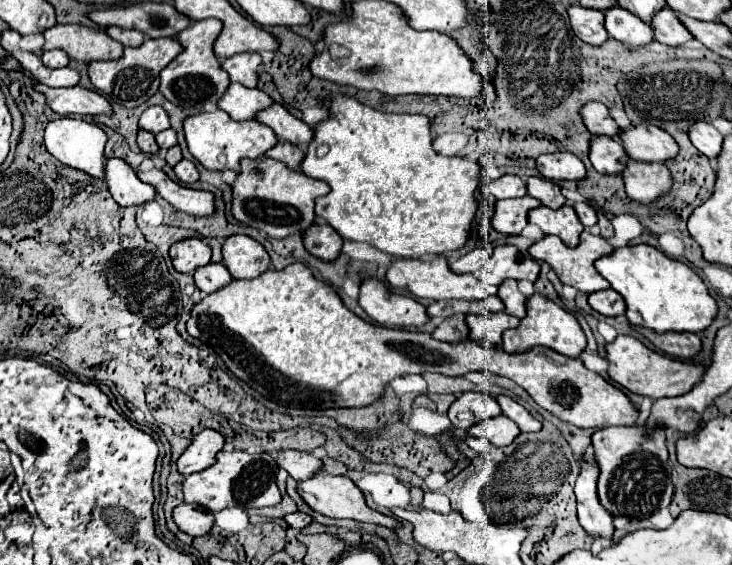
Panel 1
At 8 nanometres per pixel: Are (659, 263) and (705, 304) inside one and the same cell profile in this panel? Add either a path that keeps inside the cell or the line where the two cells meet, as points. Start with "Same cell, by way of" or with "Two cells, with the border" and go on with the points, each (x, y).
Same cell, by way of (699, 300)

